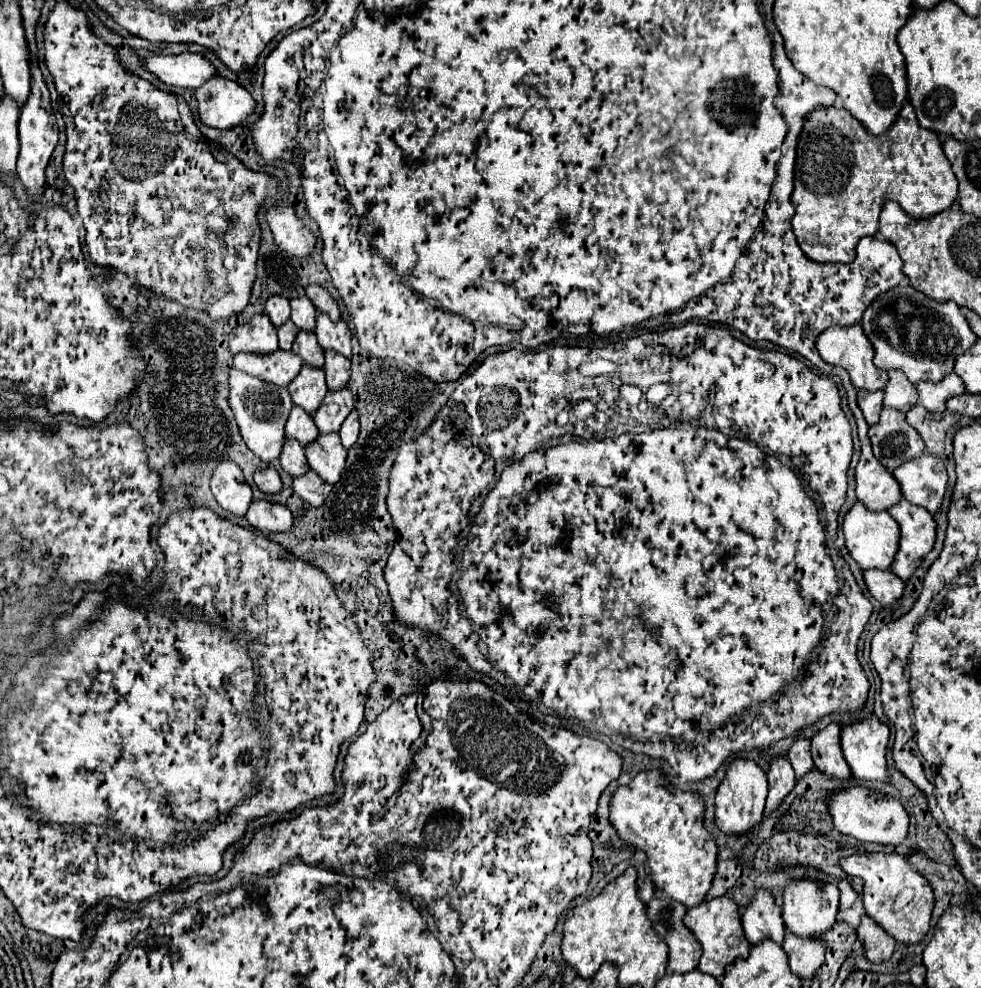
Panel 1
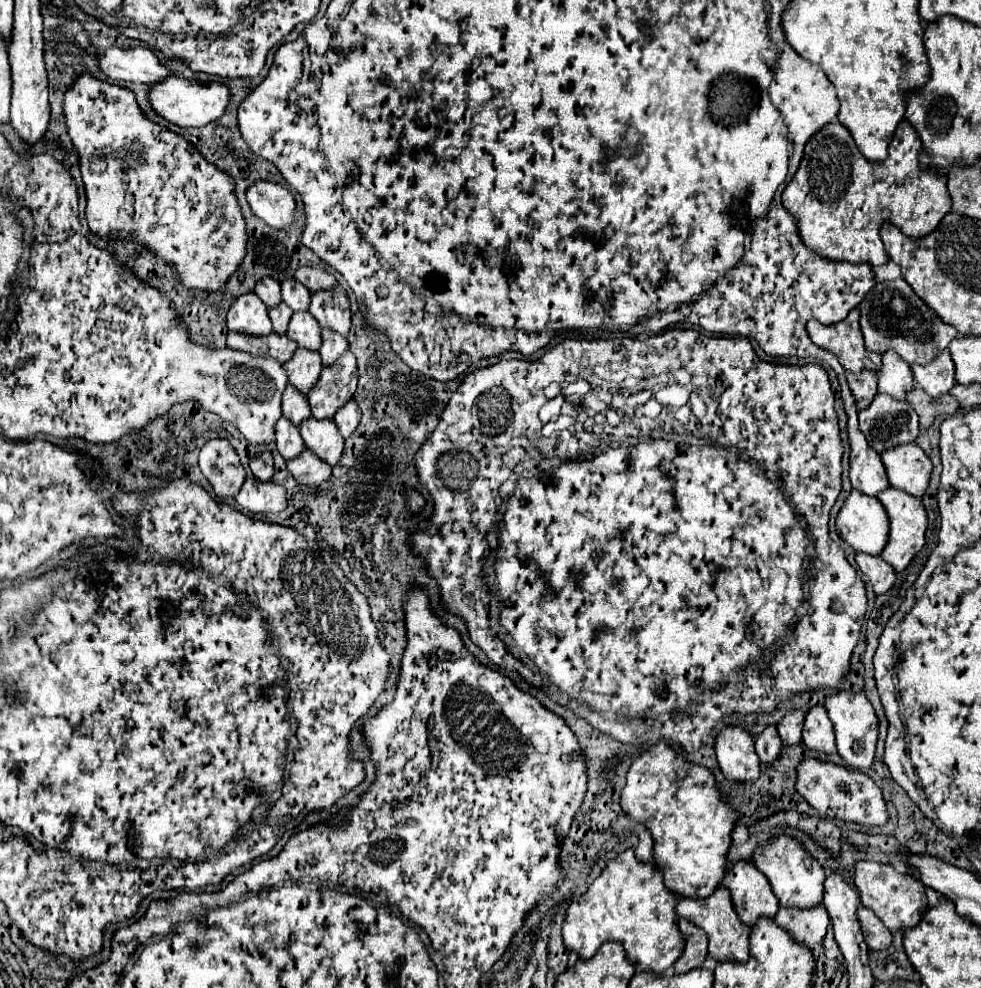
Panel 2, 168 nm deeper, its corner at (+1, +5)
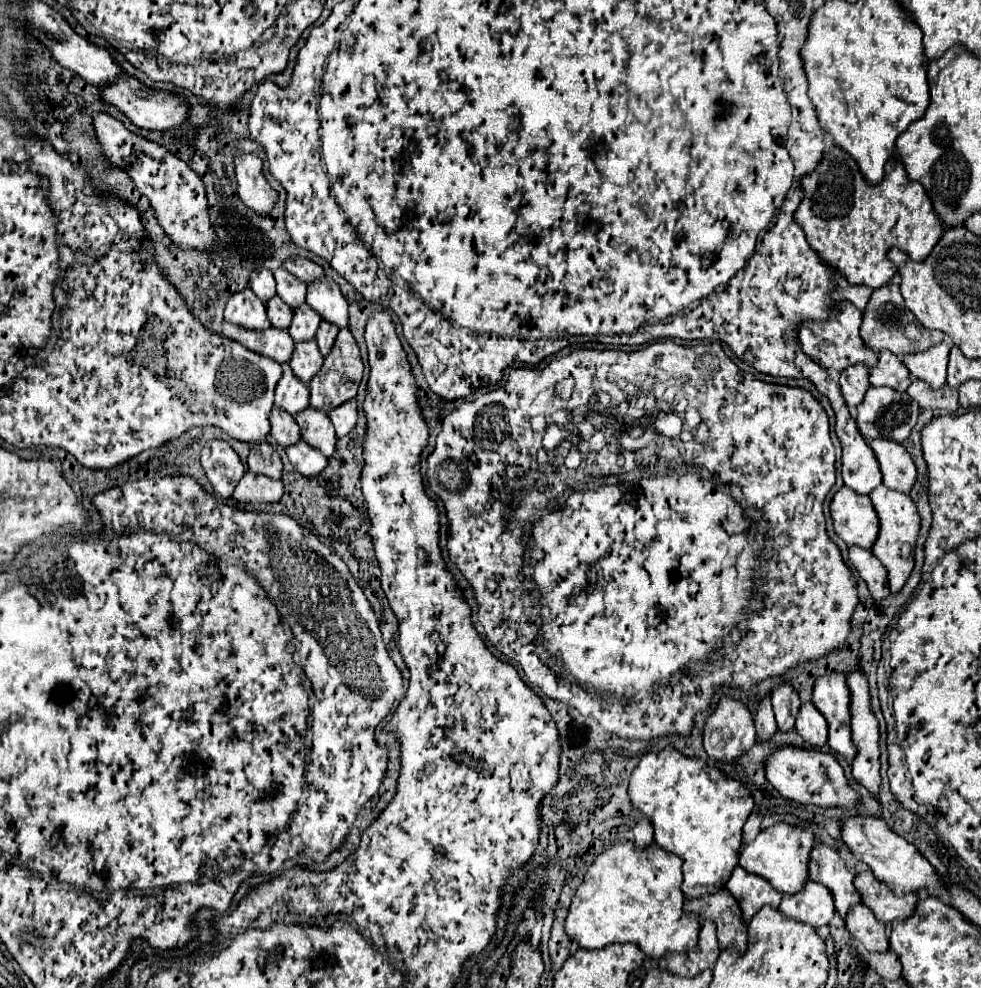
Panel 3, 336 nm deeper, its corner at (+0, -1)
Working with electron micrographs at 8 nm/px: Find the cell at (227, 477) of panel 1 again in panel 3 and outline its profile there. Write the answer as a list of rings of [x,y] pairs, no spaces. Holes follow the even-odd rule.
[[[210,440],[202,448],[200,462],[216,494],[220,498],[230,498],[234,486],[244,474],[244,466],[232,446],[226,440]]]

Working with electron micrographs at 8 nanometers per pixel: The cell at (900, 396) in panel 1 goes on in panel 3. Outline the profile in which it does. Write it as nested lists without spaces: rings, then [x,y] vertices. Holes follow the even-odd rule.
[[[882,350],[878,354],[878,364],[870,368],[870,384],[906,392],[906,388],[910,386],[910,374],[896,354],[892,354],[890,350]]]

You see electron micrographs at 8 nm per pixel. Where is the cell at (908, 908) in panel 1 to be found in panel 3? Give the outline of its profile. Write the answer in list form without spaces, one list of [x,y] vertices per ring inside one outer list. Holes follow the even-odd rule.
[[[870,870],[858,874],[854,880],[854,886],[862,894],[862,902],[874,912],[878,920],[888,924],[896,918],[904,920],[912,916],[912,910],[916,906],[914,894],[902,894],[902,896],[892,894],[892,888],[876,880]]]

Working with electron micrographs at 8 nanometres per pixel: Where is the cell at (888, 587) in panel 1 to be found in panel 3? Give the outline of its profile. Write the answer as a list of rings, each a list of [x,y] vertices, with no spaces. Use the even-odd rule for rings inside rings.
[[[850,546],[848,558],[850,558],[852,566],[856,568],[856,572],[860,574],[860,578],[866,582],[866,586],[876,602],[890,596],[884,564],[870,550],[860,548],[860,546]]]

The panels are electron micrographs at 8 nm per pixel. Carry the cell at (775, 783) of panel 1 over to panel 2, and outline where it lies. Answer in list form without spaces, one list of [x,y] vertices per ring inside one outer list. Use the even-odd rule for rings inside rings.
[[[769,726],[767,730],[763,730],[755,740],[755,752],[757,752],[763,766],[775,764],[775,760],[779,760],[781,750],[783,750],[783,744],[779,740],[775,726]]]

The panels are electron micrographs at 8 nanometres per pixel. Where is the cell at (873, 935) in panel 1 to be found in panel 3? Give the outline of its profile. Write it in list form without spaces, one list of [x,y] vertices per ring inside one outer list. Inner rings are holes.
[[[864,904],[852,906],[844,916],[846,930],[868,950],[868,952],[884,952],[888,950],[888,936],[886,924],[876,920],[874,914]]]

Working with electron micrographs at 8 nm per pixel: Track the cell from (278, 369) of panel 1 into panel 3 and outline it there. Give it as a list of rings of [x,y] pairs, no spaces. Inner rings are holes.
[[[232,322],[222,324],[222,336],[232,338],[246,346],[252,352],[258,352],[262,356],[270,356],[276,362],[284,364],[290,360],[294,342],[286,330],[276,330],[270,326],[268,330],[244,330],[242,326],[236,326]]]

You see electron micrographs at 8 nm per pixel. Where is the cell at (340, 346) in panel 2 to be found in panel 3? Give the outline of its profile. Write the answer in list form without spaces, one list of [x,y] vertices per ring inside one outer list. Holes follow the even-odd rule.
[[[324,320],[320,322],[318,332],[316,332],[316,342],[320,346],[322,356],[326,356],[332,350],[332,344],[334,344],[336,334],[338,334],[338,326],[332,326],[330,322],[324,322]]]

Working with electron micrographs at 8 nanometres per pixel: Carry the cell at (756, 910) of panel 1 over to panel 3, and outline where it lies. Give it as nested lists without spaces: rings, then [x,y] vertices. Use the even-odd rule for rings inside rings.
[[[740,866],[734,868],[730,880],[726,882],[726,888],[738,900],[738,904],[742,908],[742,916],[744,916],[746,922],[750,922],[750,918],[764,904],[770,904],[774,908],[780,906],[782,894],[778,890],[772,890],[772,886],[764,878],[760,878],[756,874],[750,874]]]

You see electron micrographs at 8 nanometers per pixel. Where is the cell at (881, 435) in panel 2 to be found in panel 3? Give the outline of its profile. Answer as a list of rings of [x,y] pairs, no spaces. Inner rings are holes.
[[[870,386],[862,404],[856,408],[856,422],[858,422],[858,430],[862,432],[862,436],[866,436],[868,440],[872,438],[884,438],[884,440],[894,440],[894,442],[904,442],[910,434],[910,430],[916,424],[918,418],[918,404],[906,394],[906,392],[896,392],[892,388],[874,388]]]

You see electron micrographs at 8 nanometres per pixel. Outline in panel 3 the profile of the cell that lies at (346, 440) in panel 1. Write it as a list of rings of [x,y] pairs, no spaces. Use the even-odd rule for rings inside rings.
[[[356,398],[344,402],[344,406],[338,406],[336,410],[328,412],[334,430],[336,430],[336,438],[344,438],[354,426],[356,426],[356,418],[358,418],[358,410],[356,410]]]

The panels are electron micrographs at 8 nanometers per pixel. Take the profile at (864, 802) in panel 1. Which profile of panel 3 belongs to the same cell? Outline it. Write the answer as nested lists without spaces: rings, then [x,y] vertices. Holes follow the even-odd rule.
[[[782,746],[774,750],[766,764],[764,764],[766,780],[778,790],[784,798],[796,800],[800,804],[814,804],[814,806],[844,806],[852,808],[858,800],[858,794],[848,786],[842,766],[836,762],[832,754],[812,750],[812,748],[798,748],[798,746]]]

